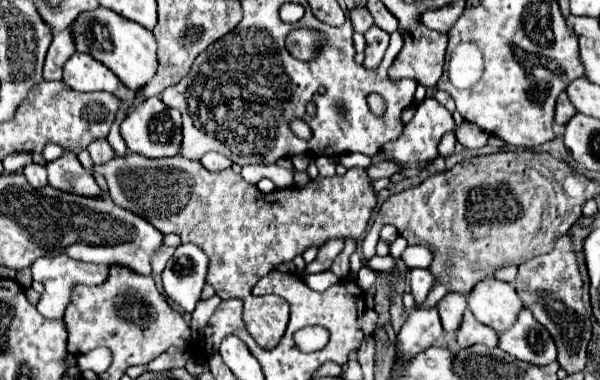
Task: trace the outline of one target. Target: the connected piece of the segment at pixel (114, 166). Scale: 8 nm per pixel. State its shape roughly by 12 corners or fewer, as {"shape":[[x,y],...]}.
{"shape":[[137,153],[93,167],[115,205],[209,255],[245,299],[275,265],[359,239],[353,167],[269,195],[231,169]]}

